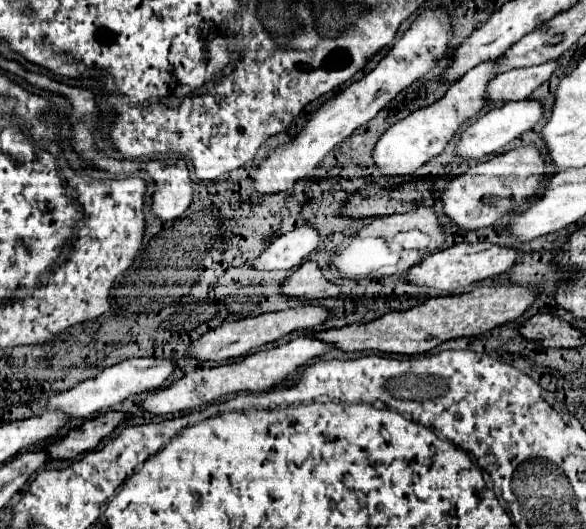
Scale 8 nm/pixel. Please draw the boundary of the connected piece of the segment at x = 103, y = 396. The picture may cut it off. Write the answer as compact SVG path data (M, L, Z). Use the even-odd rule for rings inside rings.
M142 357L142 359L126 359L114 367L104 369L98 377L86 379L80 385L72 387L70 391L56 393L50 397L48 407L60 407L62 411L74 415L74 417L90 417L94 413L102 413L112 409L118 403L124 403L128 397L134 395L144 395L144 393L154 393L166 383L166 379L178 369L178 363L174 359L166 357Z

